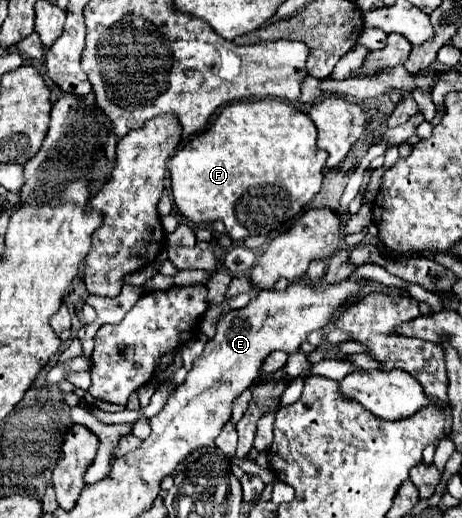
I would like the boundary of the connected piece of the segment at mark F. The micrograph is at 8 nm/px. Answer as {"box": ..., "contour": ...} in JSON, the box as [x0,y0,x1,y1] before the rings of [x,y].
{"box":[171,99,328,241],"contour":[[[255,99],[223,107],[209,131],[193,135],[171,159],[171,191],[179,213],[193,223],[223,221],[229,237],[235,241],[279,229],[321,191],[328,153],[317,149],[315,139],[317,131],[311,119],[285,101]]]}

